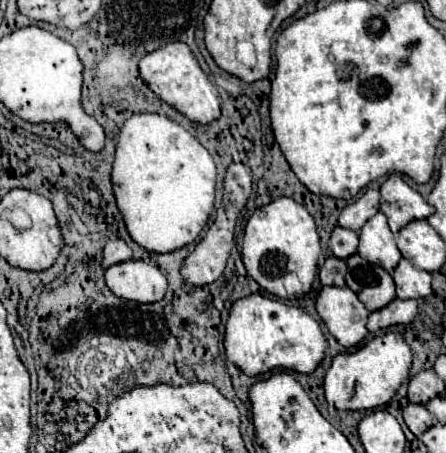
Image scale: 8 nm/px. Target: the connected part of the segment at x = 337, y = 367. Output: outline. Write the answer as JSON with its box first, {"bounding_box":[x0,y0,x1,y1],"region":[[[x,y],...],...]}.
{"bounding_box":[324,331,412,412],"region":[[[392,331],[374,337],[360,351],[356,349],[352,353],[336,355],[324,377],[324,395],[329,412],[332,412],[333,408],[344,411],[364,411],[364,409],[376,409],[380,405],[386,405],[396,395],[402,381],[410,377],[410,365],[412,365],[410,347],[400,335]]]}

